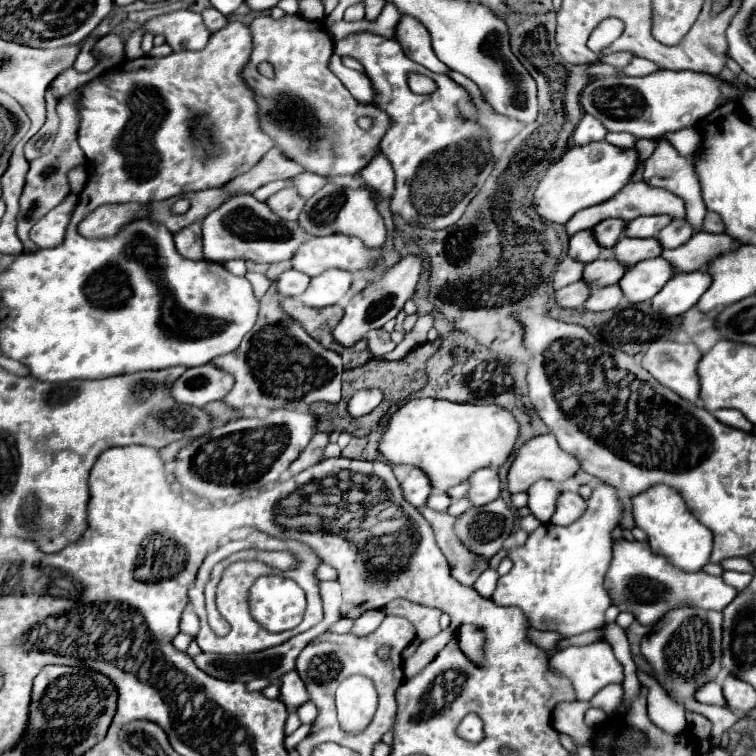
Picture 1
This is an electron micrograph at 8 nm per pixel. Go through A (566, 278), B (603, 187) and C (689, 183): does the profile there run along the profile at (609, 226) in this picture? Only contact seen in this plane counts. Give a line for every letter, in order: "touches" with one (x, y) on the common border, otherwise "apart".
A: apart
B: apart
C: apart

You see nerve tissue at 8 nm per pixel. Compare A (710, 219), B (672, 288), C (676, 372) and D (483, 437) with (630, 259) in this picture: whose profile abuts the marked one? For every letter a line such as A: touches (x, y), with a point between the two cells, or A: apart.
A: apart
B: apart
C: apart
D: apart

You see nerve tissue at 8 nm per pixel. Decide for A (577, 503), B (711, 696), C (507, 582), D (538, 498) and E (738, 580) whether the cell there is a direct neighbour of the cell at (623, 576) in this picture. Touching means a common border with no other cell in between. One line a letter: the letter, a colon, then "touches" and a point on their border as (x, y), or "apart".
A: apart
B: apart
C: touches (605, 574)
D: apart
E: touches (729, 584)

